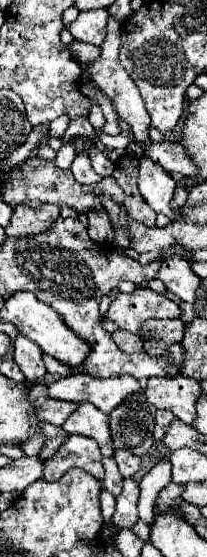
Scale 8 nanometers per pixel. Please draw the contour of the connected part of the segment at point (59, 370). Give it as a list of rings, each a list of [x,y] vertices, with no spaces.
[[[44,355],[44,363],[46,363],[46,369],[52,373],[52,375],[66,375],[66,373],[72,373],[72,369],[60,361],[52,361],[50,355]]]

